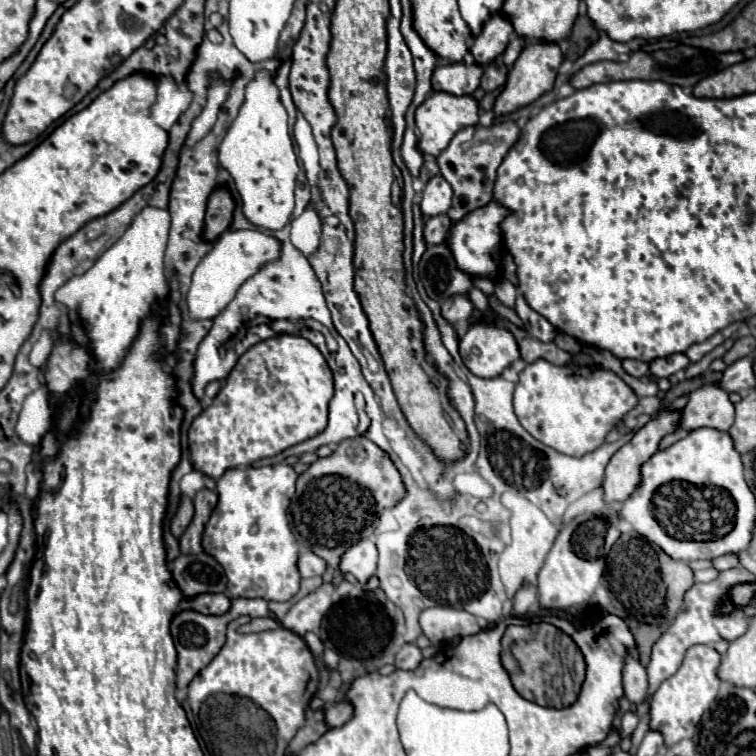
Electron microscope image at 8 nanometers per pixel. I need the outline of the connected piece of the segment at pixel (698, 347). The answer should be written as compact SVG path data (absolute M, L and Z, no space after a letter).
M716 333L716 335L712 335L710 339L706 339L706 341L702 341L702 343L696 343L696 345L692 345L692 347L688 347L686 355L688 355L690 363L700 361L708 351L712 351L712 349L714 349L716 345L720 345L722 341L724 341L724 335L722 335L722 333Z

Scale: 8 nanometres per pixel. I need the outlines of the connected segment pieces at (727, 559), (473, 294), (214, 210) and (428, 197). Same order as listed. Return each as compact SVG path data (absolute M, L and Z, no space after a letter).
M730 553L730 555L722 555L722 557L716 557L712 563L714 563L714 567L716 567L718 571L726 571L726 569L738 567L738 565L740 565L740 559L738 559L738 555Z
M470 289L470 293L468 293L468 297L472 299L472 303L474 303L474 307L476 309L480 309L480 311L484 311L484 309L488 309L488 299L486 299L486 295L480 291L480 289Z
M218 187L212 191L212 195L208 199L208 209L206 209L204 239L214 241L232 225L234 207L236 207L236 203L234 203L234 197L228 191L228 187Z
M442 175L432 177L422 191L422 203L420 203L422 213L430 215L430 217L442 215L450 209L450 203L452 203L450 183Z

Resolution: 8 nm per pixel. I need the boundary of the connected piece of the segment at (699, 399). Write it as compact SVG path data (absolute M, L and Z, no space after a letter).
M702 385L700 389L690 393L680 427L688 431L698 427L714 427L720 431L728 431L732 423L734 405L728 399L728 393L718 385Z

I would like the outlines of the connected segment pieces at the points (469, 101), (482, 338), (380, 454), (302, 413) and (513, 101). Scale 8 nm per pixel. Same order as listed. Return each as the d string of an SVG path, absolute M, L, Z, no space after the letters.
M434 91L418 109L416 109L416 127L420 129L418 147L422 153L438 155L448 147L450 139L464 127L478 123L478 101L472 95L450 95L444 91Z
M478 321L466 331L460 339L460 355L464 365L480 377L496 377L520 359L514 335L486 321Z
M362 435L354 437L354 439L344 439L332 455L314 461L302 475L298 475L296 495L290 503L296 539L302 549L316 553L318 557L326 559L328 565L332 565L336 569L340 555L352 543L356 543L356 539L362 539L364 529L368 525L372 525L378 511L384 507L396 505L402 499L402 495L404 495L404 485L402 485L400 473L394 467L394 463L390 461L390 457L384 451L380 451L380 447L376 447L370 439L366 439Z
M280 333L278 337L270 337L266 341L250 347L230 371L226 385L214 397L212 405L206 407L194 421L188 431L190 451L194 459L194 469L204 475L218 479L230 467L250 465L258 459L272 457L296 443L302 443L314 435L318 435L326 427L328 401L332 399L332 371L316 345L300 335Z
M530 41L530 43L526 43L524 51L520 53L520 57L516 59L516 63L512 65L512 69L508 73L506 89L496 99L494 113L496 115L512 113L512 111L536 101L546 91L550 91L552 85L554 85L554 79L556 79L556 71L558 71L562 61L564 61L564 55L562 55L562 49L560 49L558 43L550 43L550 41Z

